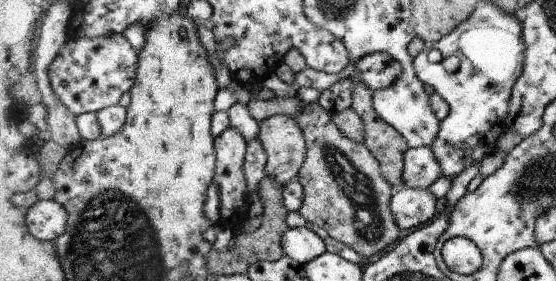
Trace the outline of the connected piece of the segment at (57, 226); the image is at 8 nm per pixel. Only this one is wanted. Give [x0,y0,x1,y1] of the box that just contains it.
[28,198,70,240]

